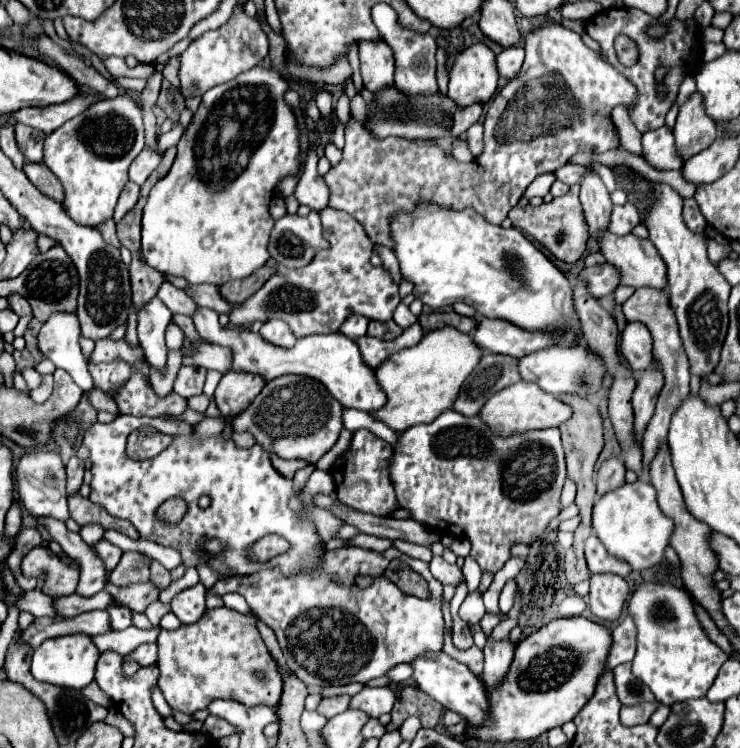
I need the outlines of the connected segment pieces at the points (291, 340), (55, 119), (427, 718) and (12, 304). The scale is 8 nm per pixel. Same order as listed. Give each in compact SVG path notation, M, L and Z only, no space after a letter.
M271 320L265 322L259 330L259 334L263 336L263 340L267 340L269 344L275 344L279 348L293 348L295 346L295 336L293 332L289 332L287 324L281 324L281 320Z
M79 94L75 100L69 100L65 104L55 104L55 106L45 106L45 108L21 108L19 112L13 112L11 118L13 118L13 124L25 124L25 126L31 126L49 134L53 132L53 128L59 128L63 122L83 112L95 100L97 96Z
M405 686L401 688L399 698L393 704L389 730L399 728L409 716L417 716L423 722L423 728L435 728L443 718L443 708L415 686Z
M9 296L7 298L9 300L9 308L17 314L17 316L33 316L31 314L31 306L29 306L29 302L23 298L23 296Z

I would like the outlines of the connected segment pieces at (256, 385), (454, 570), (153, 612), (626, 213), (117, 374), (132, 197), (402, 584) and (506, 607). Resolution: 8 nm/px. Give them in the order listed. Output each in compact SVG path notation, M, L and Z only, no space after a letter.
M229 370L227 374L223 374L215 390L215 402L223 416L233 418L241 414L257 398L263 386L265 378L261 378L259 374Z
M433 556L431 562L429 562L429 566L431 566L431 574L433 574L439 582L443 582L443 584L453 584L453 586L457 586L457 582L463 578L463 574L461 574L461 570L457 568L457 564L451 566L449 562L443 560L443 556Z
M159 600L153 602L153 604L145 610L145 614L147 614L147 618L149 618L149 622L151 622L153 626L159 626L159 620L161 620L163 614L167 614L167 612L169 612L169 606L161 604Z
M629 202L625 206L613 206L611 220L609 220L609 232L623 236L623 234L629 234L633 226L637 224L639 224L639 214L635 208L631 208Z
M113 362L113 364L91 364L89 372L93 376L95 388L103 390L105 394L113 396L115 390L129 378L131 368L125 362Z
M127 182L127 186L125 186L125 190L121 192L121 198L119 198L119 202L117 202L115 214L113 214L115 222L119 222L119 220L137 204L137 200L139 200L139 186L137 186L135 182Z
M397 558L387 566L385 578L389 578L393 584L397 584L405 594L413 594L413 596L419 596L419 598L429 598L427 582L423 580L423 576L415 574L405 562L401 562Z
M507 580L507 584L503 586L503 592L501 592L501 612L503 612L503 614L507 614L507 612L511 610L511 606L513 606L515 588L517 588L515 580Z

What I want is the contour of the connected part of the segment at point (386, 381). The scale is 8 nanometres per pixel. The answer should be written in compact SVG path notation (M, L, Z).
M445 326L427 332L419 346L391 356L375 370L381 388L385 388L385 394L389 396L389 404L385 404L381 412L373 412L373 416L395 432L403 432L415 424L431 424L441 412L453 408L463 382L479 364L481 356L483 352L477 348L475 340L457 328Z

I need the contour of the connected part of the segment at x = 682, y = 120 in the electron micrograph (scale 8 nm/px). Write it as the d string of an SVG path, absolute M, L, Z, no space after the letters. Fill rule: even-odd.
M697 92L679 108L673 136L683 162L709 148L719 136L717 124L713 124L709 116L705 116L705 110L701 108L701 96L697 96Z

